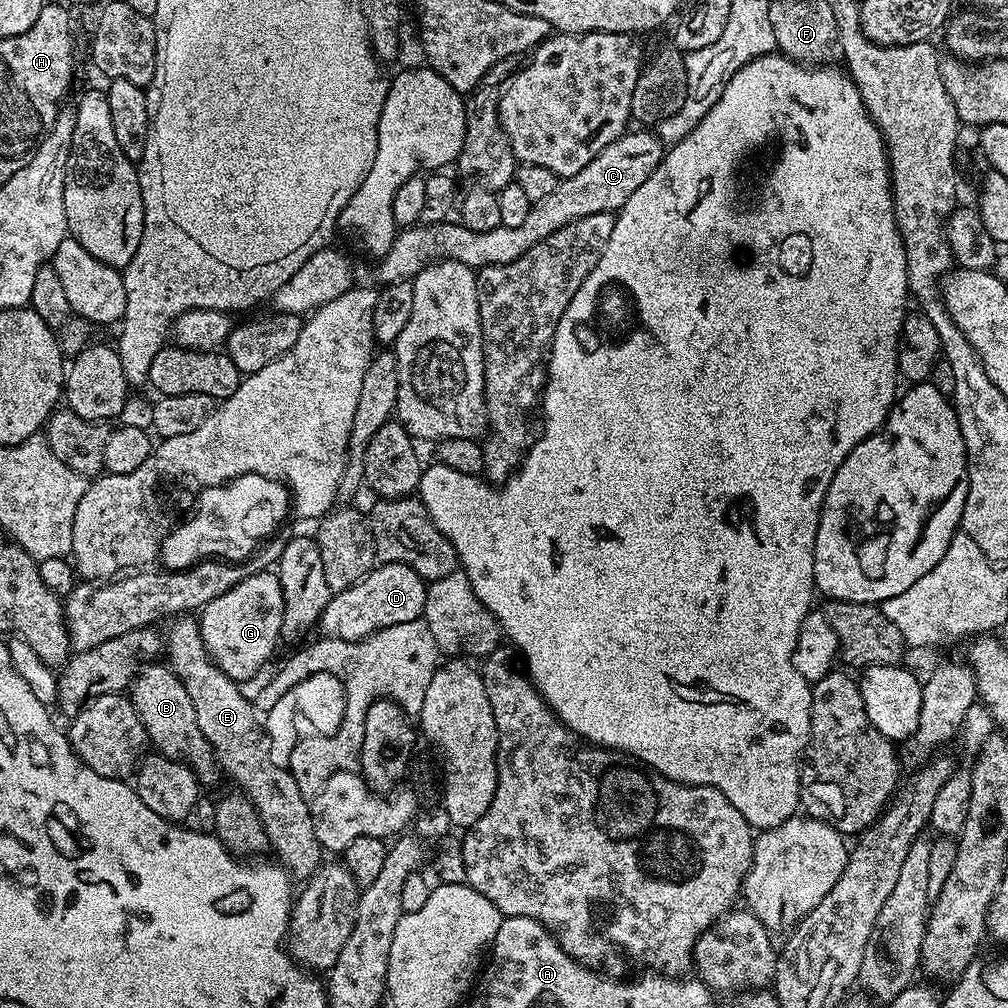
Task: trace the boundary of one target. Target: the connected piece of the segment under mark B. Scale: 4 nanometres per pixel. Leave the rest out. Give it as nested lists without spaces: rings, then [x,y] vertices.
[[[149,662],[143,665],[130,685],[130,699],[144,724],[149,745],[159,755],[184,761],[201,785],[208,786],[222,780],[222,769],[216,763],[216,755],[212,753],[210,742],[206,742],[206,734],[202,734],[198,727],[198,714],[194,714],[190,694],[186,694],[186,686],[167,663]]]

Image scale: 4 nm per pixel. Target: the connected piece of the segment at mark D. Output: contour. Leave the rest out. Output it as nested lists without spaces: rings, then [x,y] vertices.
[[[380,564],[373,568],[371,572],[366,573],[357,584],[335,593],[330,598],[326,610],[322,610],[320,615],[319,631],[324,631],[321,633],[325,637],[334,640],[361,640],[370,634],[374,634],[379,628],[398,626],[402,622],[414,622],[423,617],[427,588],[428,584],[425,580],[414,570],[410,570],[410,566],[405,564]]]

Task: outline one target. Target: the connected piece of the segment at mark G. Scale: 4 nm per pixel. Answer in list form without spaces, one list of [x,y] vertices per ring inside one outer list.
[[[272,570],[247,576],[234,586],[234,590],[218,594],[214,602],[204,607],[198,616],[200,633],[210,658],[220,667],[222,674],[237,682],[245,682],[259,674],[260,667],[271,658],[276,643],[281,643],[283,609],[280,578]]]

